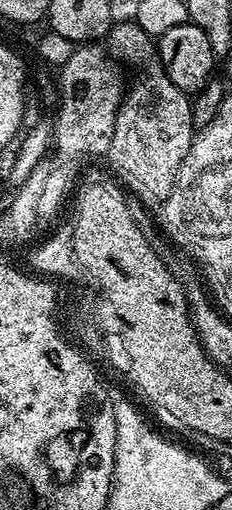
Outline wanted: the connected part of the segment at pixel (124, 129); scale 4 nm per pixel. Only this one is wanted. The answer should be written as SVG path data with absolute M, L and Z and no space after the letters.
M165 74L157 75L146 76L125 89L118 112L115 114L114 132L110 134L110 148L104 156L106 160L110 159L111 170L140 199L161 202L168 198L176 182L176 170L180 170L180 162L184 162L184 154L188 154L192 131L196 125L191 117L191 97L178 89Z

